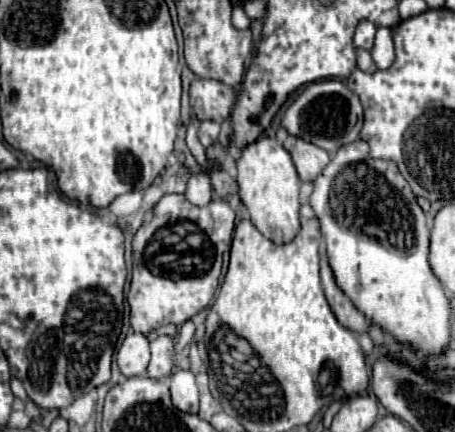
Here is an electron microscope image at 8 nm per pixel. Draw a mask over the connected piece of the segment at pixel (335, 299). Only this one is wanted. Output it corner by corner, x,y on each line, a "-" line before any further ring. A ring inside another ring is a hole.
321,251
321,285
325,291
325,297
337,317
337,321
341,325
345,325
349,331
353,333
369,333
369,323
365,319
365,315
345,297
345,293
337,287
333,271
327,263
325,253

